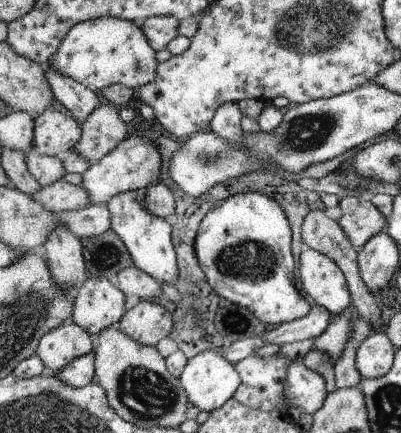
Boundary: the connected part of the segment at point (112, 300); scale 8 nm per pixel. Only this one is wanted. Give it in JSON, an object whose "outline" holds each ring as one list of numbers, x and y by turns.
{"outline":[[90,275,79,290,73,322,96,335,126,314,130,302,120,287,110,283,106,276]]}

